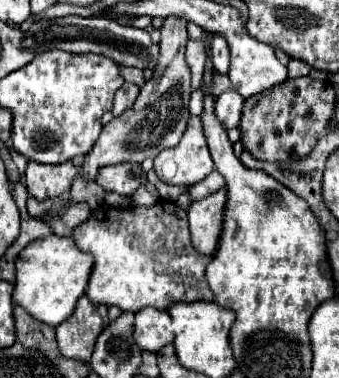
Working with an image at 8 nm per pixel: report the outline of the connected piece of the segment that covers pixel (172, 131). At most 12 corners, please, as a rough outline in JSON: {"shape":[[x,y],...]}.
{"shape":[[167,17],[159,59],[137,101],[83,159],[157,157],[189,121],[187,21]]}

